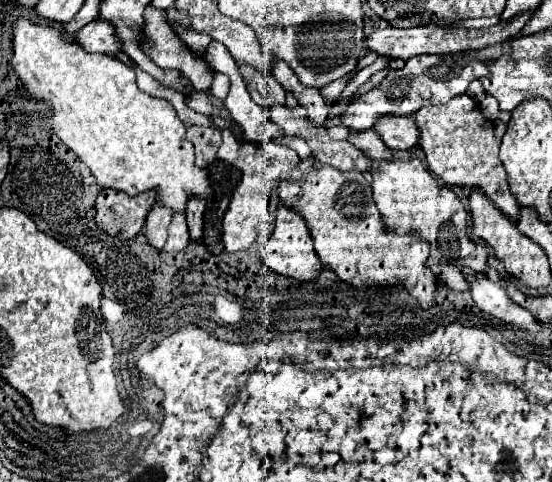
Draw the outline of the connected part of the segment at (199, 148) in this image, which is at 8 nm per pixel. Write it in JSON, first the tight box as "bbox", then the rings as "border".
{"bbox":[187,125,221,167],"border":[[[189,125],[187,139],[195,145],[197,167],[207,167],[215,159],[217,149],[221,145],[221,131],[219,129],[209,129],[209,127]]]}

